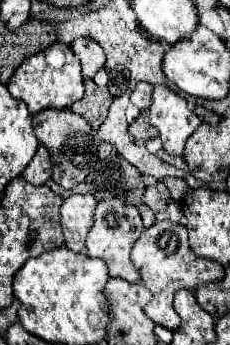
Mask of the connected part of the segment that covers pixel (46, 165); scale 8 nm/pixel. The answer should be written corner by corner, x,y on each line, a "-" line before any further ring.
44,145
38,147
34,159
28,163
28,167
24,169
22,177
32,183
32,185
44,185
50,179
52,173
52,161
50,161
50,153

